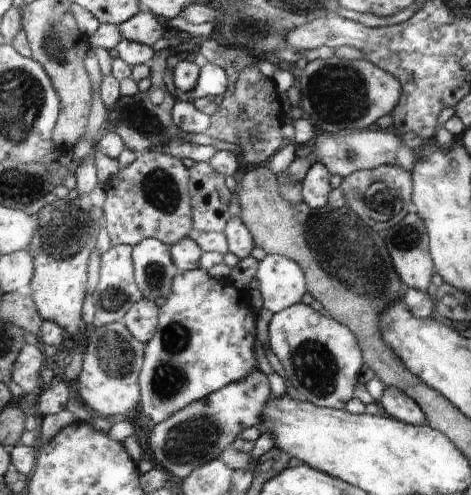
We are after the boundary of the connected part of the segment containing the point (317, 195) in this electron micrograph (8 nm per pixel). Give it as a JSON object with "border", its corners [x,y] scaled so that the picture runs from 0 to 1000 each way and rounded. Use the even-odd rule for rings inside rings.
{"border":[[[667,329],[641,366],[641,408],[665,422],[692,416],[703,388],[701,358],[701,347],[684,329]]]}

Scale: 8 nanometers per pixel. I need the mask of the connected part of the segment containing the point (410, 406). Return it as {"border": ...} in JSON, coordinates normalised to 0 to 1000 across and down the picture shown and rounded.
{"border":[[[817,780],[803,816],[809,826],[824,832],[828,842],[849,848],[849,853],[879,861],[907,857],[904,838],[896,832],[892,820],[849,784]]]}

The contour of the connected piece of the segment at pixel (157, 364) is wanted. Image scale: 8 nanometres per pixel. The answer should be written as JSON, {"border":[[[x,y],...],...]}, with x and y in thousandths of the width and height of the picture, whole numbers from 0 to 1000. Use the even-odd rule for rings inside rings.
{"border":[[[437,543],[384,549],[369,568],[365,594],[352,606],[357,614],[342,612],[340,663],[323,691],[312,695],[312,721],[299,756],[306,800],[299,822],[333,857],[355,851],[410,812],[442,804],[478,780],[516,770],[539,747],[548,747],[535,711],[544,622],[510,598],[510,590],[493,578],[488,560],[454,562]]]}

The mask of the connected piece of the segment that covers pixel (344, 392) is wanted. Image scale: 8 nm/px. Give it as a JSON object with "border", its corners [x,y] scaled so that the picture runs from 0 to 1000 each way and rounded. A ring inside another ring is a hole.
{"border":[[[635,612],[580,634],[569,659],[573,705],[590,721],[586,735],[635,798],[635,808],[671,820],[730,824],[749,808],[752,780],[769,743],[769,715],[754,673],[728,653],[679,634],[658,616]]]}

